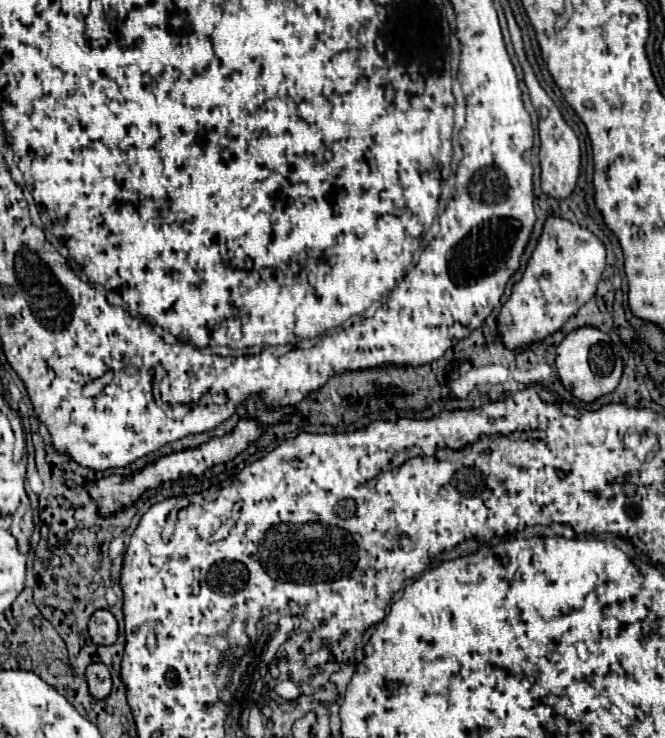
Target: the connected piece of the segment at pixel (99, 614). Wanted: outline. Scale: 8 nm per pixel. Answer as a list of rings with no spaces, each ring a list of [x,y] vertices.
[[[96,610],[88,622],[88,634],[94,644],[114,644],[118,636],[116,618],[110,610]]]

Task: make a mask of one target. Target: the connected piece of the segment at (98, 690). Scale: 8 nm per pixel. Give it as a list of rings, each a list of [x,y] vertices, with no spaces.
[[[94,662],[86,668],[86,680],[88,680],[88,686],[90,686],[90,694],[98,700],[106,698],[110,694],[110,688],[112,688],[112,680],[110,680],[110,672],[104,664],[100,662]]]

